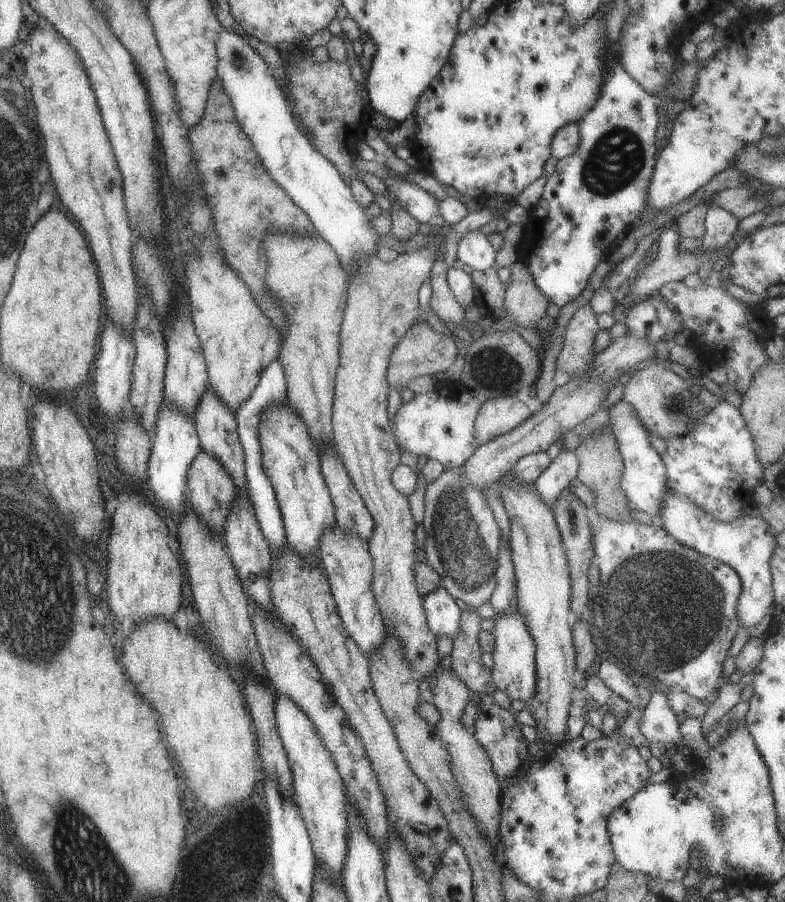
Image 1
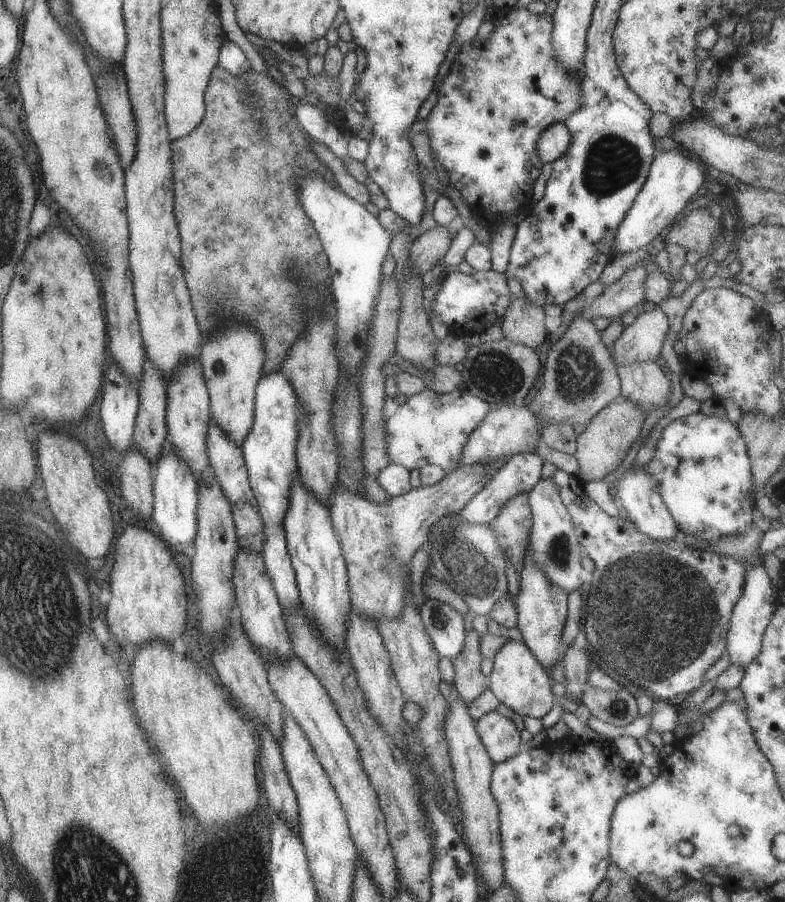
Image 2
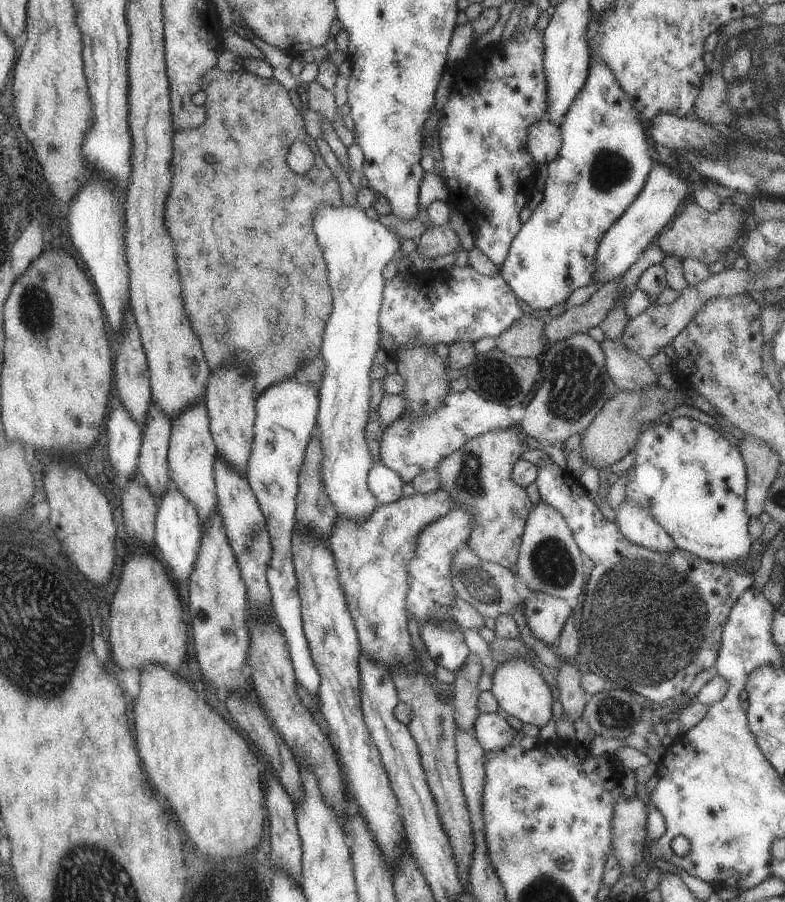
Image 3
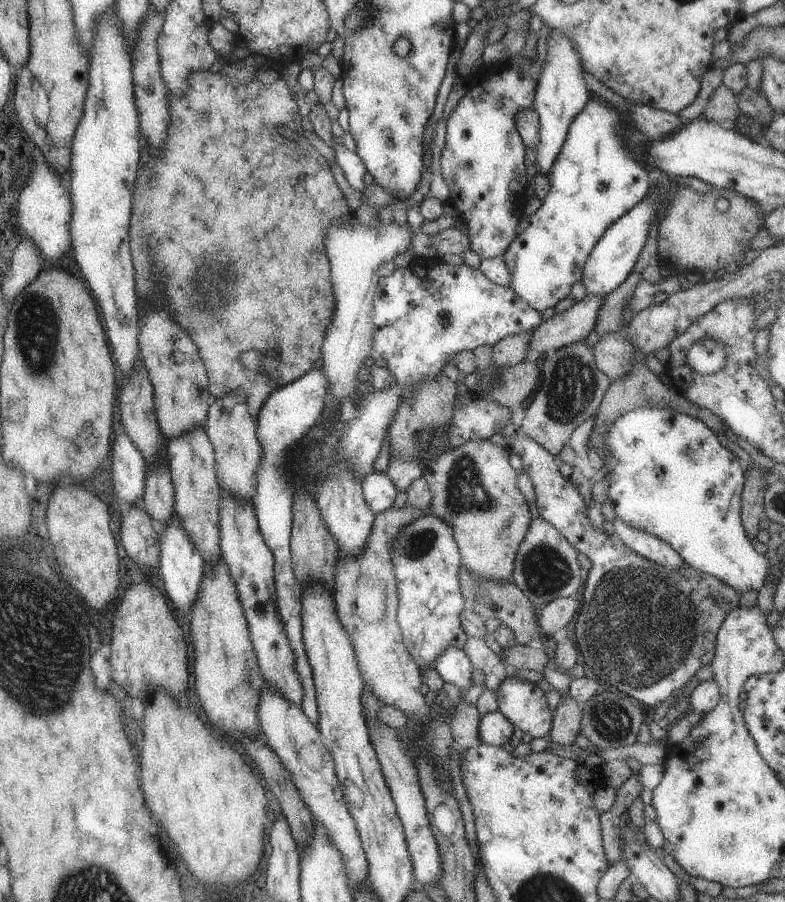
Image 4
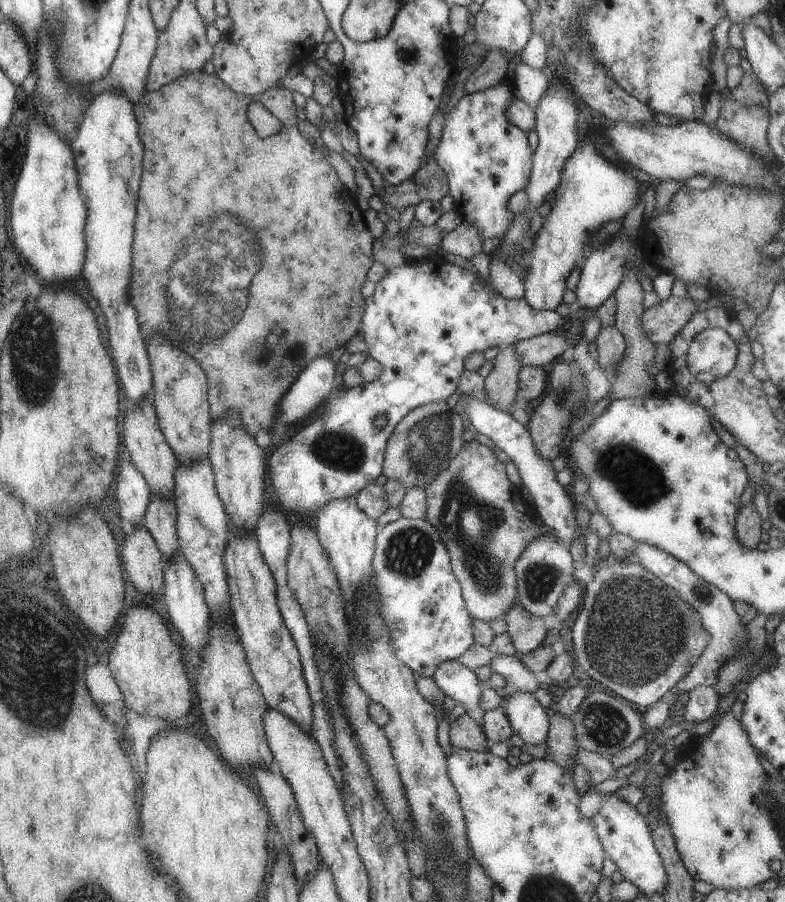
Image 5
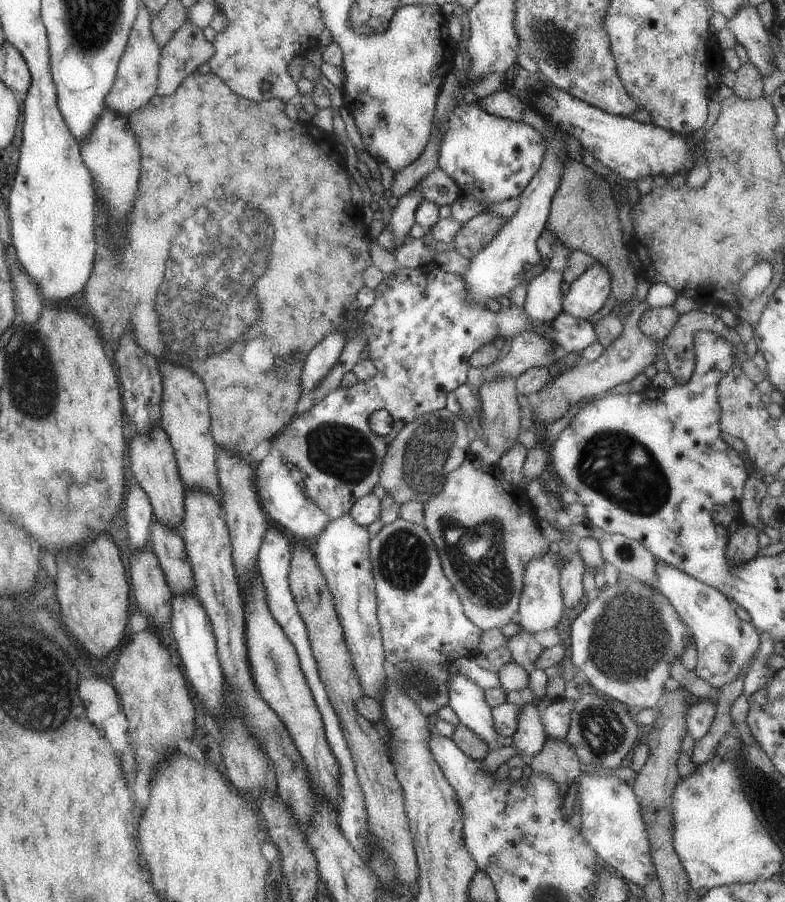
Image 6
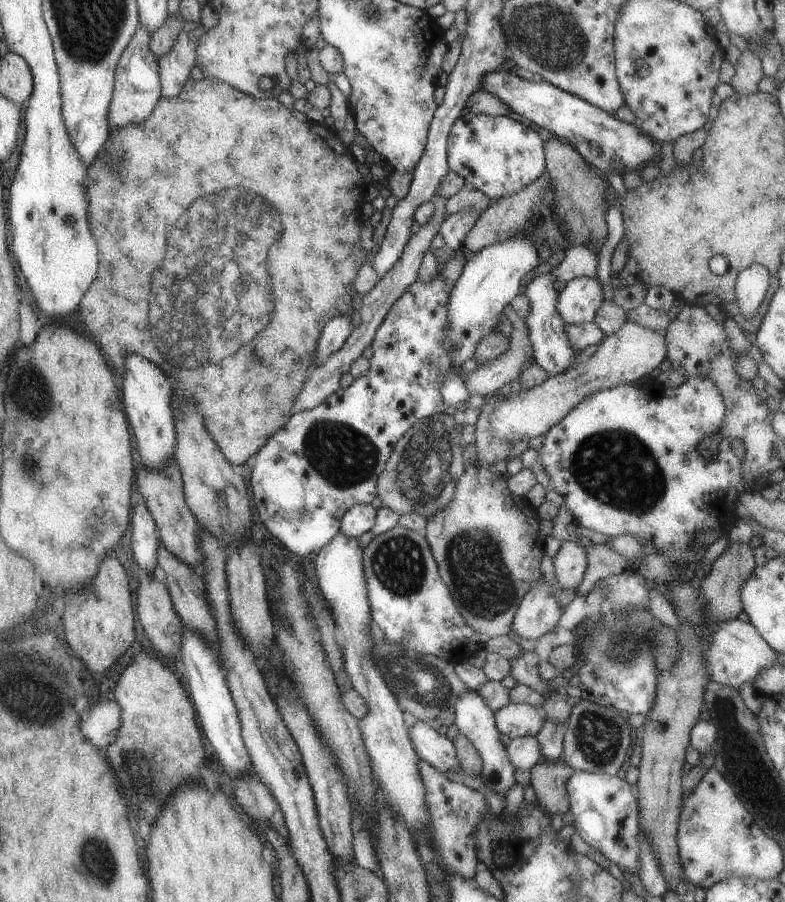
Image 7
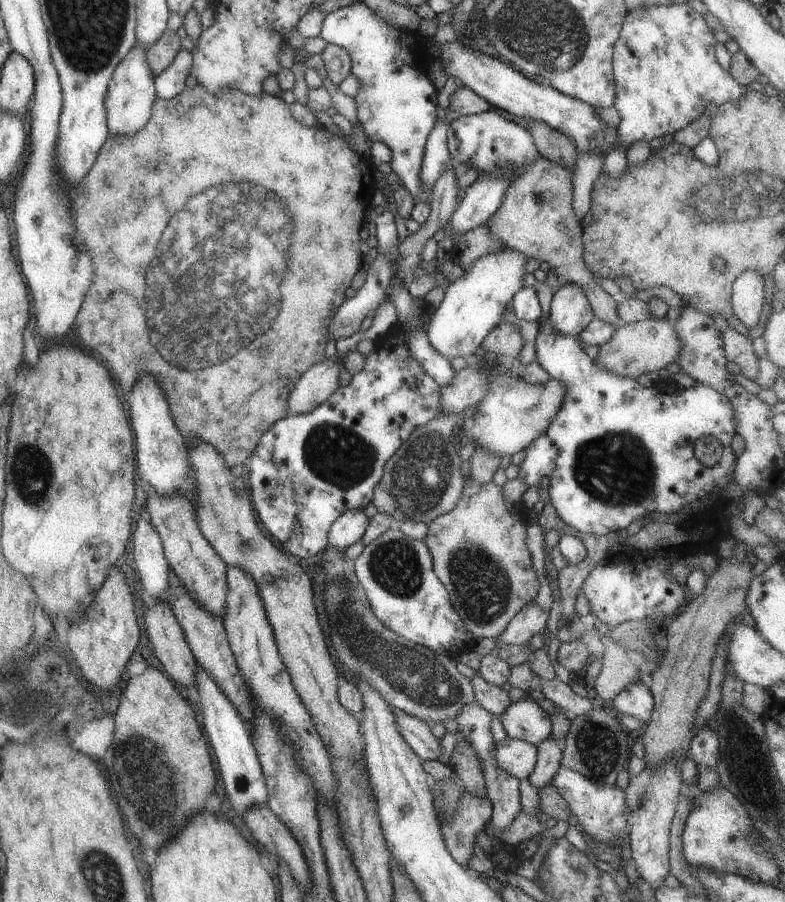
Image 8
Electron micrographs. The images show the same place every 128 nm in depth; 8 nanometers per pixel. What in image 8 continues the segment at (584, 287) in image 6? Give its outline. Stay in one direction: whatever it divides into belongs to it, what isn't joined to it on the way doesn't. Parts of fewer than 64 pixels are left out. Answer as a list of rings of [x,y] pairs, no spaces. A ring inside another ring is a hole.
[[[564,284],[554,293],[548,320],[556,333],[578,339],[595,315],[584,292],[577,285]]]

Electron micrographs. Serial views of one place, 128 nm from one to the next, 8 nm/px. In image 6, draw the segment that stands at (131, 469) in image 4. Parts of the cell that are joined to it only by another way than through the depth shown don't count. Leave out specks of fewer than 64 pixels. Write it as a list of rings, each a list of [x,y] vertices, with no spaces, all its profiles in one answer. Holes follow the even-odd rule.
[[[134,484],[124,500],[130,550],[136,552],[148,547],[150,528],[155,520],[152,504],[148,494]]]

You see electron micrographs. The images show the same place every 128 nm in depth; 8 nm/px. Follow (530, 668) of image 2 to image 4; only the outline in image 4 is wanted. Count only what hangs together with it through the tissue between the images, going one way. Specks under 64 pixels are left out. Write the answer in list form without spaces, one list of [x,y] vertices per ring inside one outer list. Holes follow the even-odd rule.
[[[508,677],[497,690],[498,710],[514,728],[532,738],[545,737],[553,725],[553,713],[548,707],[545,686],[538,686],[517,677]]]

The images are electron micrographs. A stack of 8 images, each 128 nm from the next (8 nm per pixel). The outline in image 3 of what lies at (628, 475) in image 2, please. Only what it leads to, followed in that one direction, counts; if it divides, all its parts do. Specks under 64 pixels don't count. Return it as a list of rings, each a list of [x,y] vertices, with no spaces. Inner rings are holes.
[[[624,500],[617,510],[616,522],[626,540],[652,552],[670,554],[677,549],[672,536],[654,520],[654,516],[632,500]]]

